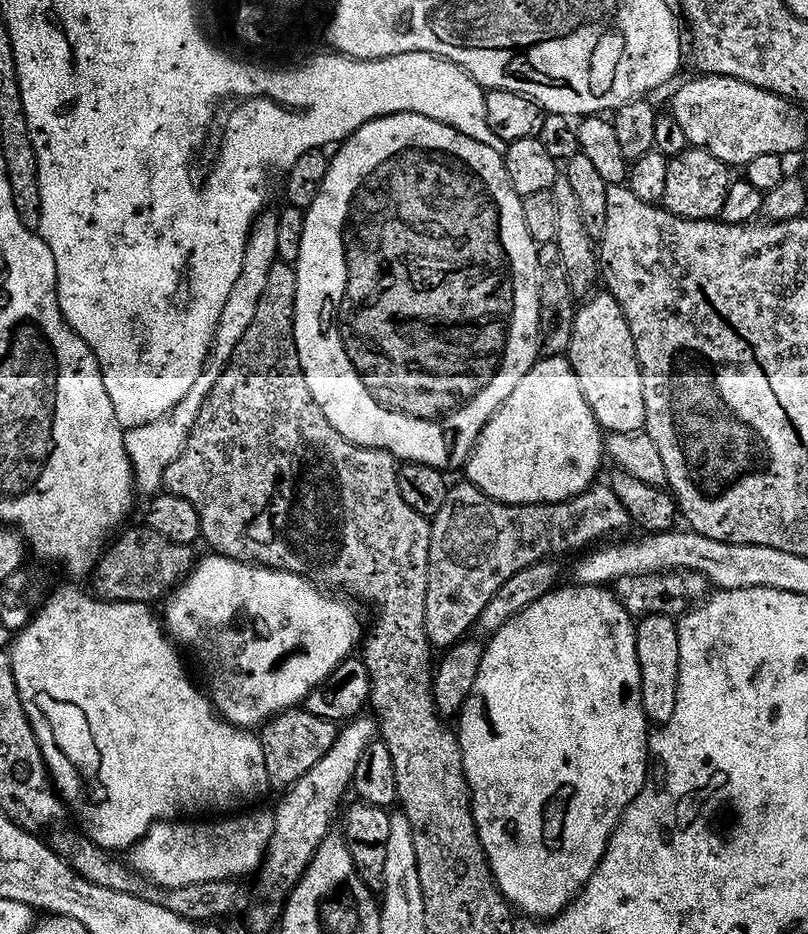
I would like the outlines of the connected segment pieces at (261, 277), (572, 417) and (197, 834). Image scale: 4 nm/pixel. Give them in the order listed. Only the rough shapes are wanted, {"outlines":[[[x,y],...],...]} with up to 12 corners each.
{"outlines":[[[265,210],[248,235],[198,382],[158,422],[124,433],[136,487],[148,498],[254,322],[280,255],[280,216]],[[563,355],[484,427],[466,480],[500,504],[588,492],[606,440]],[[234,820],[156,828],[135,868],[166,890],[249,877],[276,833]]]}

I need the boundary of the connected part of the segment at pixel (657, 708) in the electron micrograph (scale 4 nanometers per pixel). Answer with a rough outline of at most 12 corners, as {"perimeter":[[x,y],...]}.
{"perimeter":[[671,615],[636,624],[642,706],[667,726],[678,706],[680,629]]}

